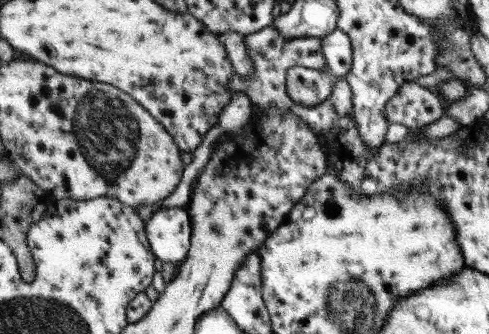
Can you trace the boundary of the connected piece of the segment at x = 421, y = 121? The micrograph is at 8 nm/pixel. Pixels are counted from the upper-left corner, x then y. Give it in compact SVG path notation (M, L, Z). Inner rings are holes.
M405 81L396 95L386 100L385 119L387 124L397 123L407 129L417 129L443 116L443 105L435 90Z

